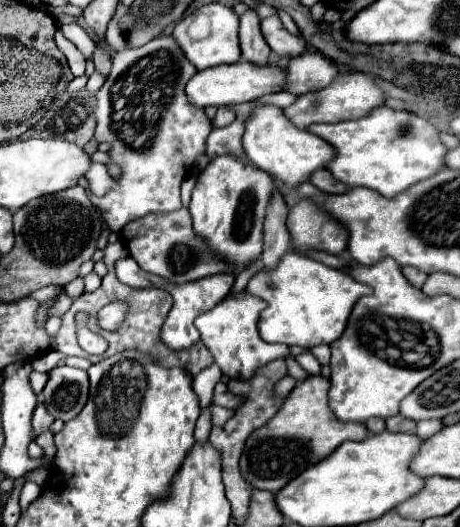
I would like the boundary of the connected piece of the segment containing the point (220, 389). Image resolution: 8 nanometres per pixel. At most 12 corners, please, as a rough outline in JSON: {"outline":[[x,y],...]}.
{"outline":[[218,382],[214,388],[212,404],[234,408],[238,396],[226,392],[226,384]]}

